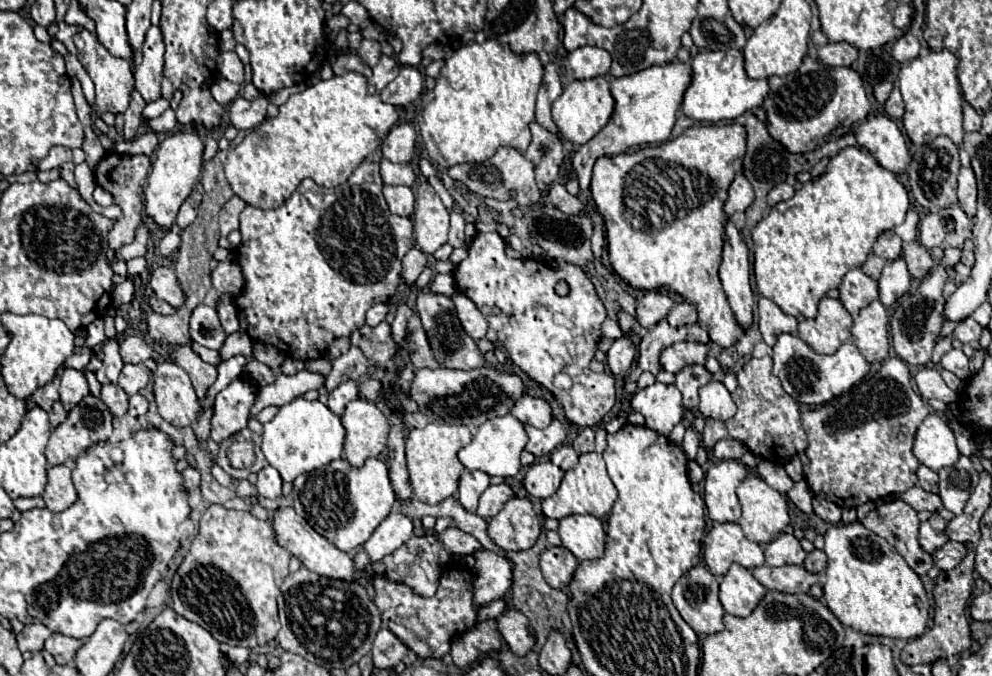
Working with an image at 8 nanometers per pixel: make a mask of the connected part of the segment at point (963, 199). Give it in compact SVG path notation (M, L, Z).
M962 167L958 173L958 201L966 215L974 217L976 211L976 177L972 167Z

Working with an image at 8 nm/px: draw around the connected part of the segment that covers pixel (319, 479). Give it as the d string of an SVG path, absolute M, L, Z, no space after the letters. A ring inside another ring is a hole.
M346 459L332 461L324 467L324 473L302 473L294 479L292 501L298 515L302 515L310 527L326 537L340 551L354 551L364 545L374 529L390 515L396 501L388 467L380 459L368 459L360 469L350 467Z

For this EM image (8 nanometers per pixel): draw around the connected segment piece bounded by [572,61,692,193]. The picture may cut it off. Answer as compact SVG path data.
M672 61L668 65L654 65L636 71L632 75L610 79L610 91L616 101L614 115L610 117L608 125L600 133L596 133L588 143L584 143L572 157L572 169L580 181L582 193L588 191L590 187L592 167L598 157L624 153L628 147L634 145L668 141L676 123L676 115L682 107L684 93L690 87L690 83L692 83L692 67L690 63L682 63L682 61Z

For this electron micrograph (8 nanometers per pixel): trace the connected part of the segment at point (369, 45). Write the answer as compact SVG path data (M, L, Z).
M364 39L362 45L360 45L360 49L356 53L360 55L360 59L364 63L368 63L370 67L374 67L378 63L378 59L380 59L380 43L372 41L372 39Z

